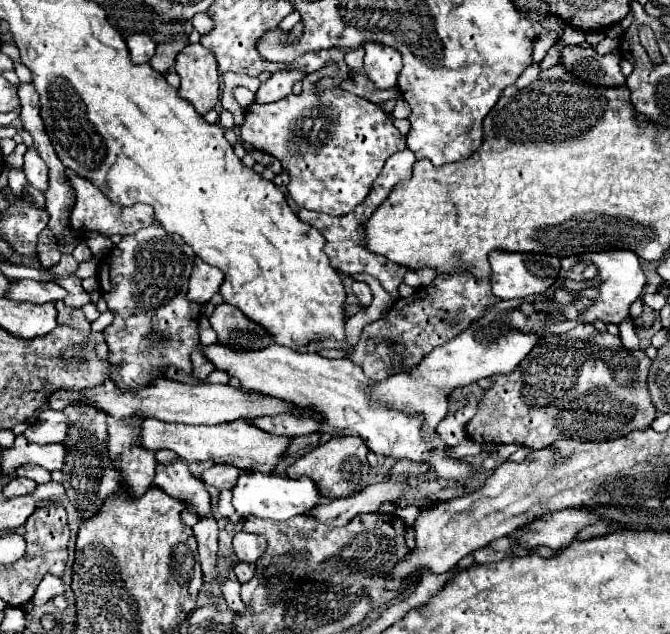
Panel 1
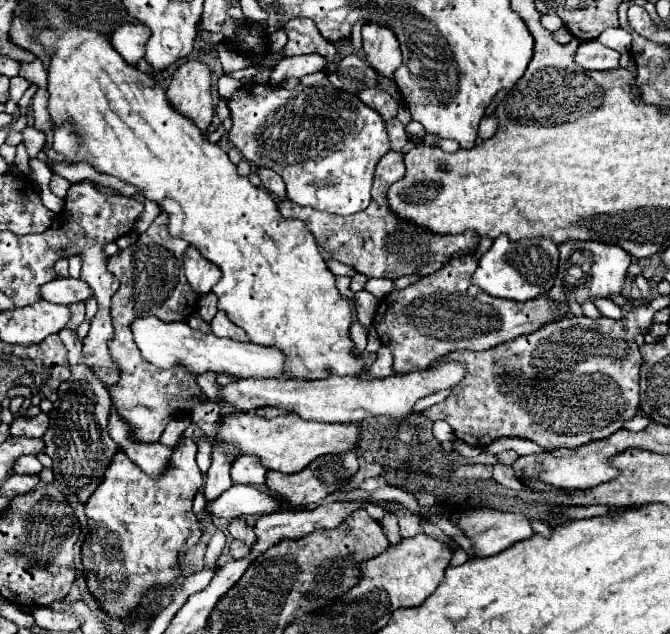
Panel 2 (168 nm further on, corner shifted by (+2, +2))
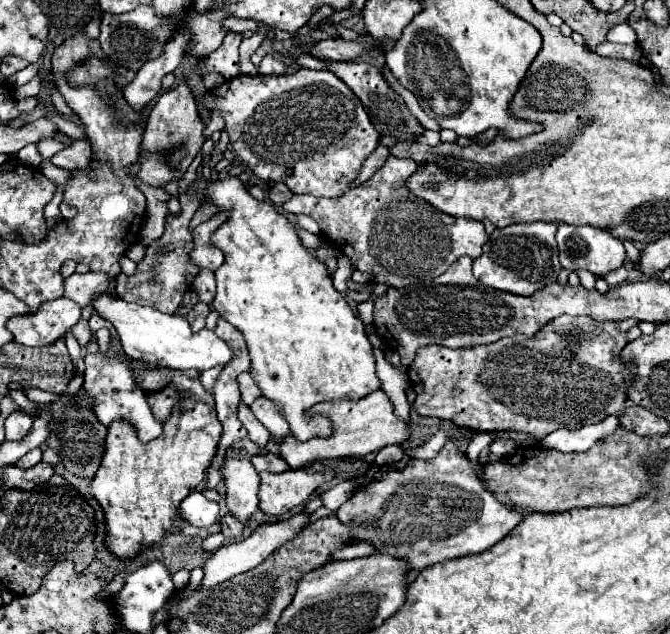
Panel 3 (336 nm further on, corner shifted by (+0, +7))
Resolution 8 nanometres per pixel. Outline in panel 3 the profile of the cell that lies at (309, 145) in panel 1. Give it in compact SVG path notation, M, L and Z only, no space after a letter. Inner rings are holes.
M299 69L295 75L239 75L235 79L229 79L225 81L223 85L219 85L217 89L213 89L209 95L207 95L207 103L211 109L221 109L223 113L223 119L225 119L225 129L229 131L229 139L231 139L231 145L233 145L233 151L237 153L237 157L249 165L249 169L263 181L275 181L275 183L285 183L291 193L307 193L307 195L313 195L313 197L331 197L331 199L337 199L341 197L345 191L351 189L353 181L357 179L365 159L377 149L379 145L379 131L373 127L367 111L363 109L363 103L359 101L359 97L337 77L333 75L331 71L311 71L311 69Z

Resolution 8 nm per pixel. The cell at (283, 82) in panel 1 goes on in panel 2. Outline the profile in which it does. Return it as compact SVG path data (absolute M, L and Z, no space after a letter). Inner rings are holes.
M305 54L305 56L287 56L283 58L271 74L269 84L271 86L281 86L281 80L287 76L295 76L295 78L303 78L307 74L313 72L323 72L327 68L327 60L319 54Z

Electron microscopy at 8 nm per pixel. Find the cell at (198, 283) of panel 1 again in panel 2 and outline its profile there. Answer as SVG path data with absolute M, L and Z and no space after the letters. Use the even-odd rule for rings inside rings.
M189 246L187 252L183 254L183 268L191 288L197 294L211 292L213 284L221 278L221 270L207 258L203 258L195 246Z

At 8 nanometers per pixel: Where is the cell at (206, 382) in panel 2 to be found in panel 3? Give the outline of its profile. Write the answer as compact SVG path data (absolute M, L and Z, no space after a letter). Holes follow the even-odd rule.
M239 401L239 405L237 405L237 415L239 415L239 421L243 423L243 427L247 429L249 439L251 439L253 443L257 443L259 447L265 447L265 445L269 443L269 439L271 439L271 433L255 419L255 415L253 415L251 409L249 409L249 405L245 405L243 401Z

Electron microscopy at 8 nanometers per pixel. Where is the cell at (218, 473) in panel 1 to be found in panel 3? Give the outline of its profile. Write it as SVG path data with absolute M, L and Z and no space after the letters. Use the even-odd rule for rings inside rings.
M263 453L263 455L253 455L251 457L251 463L255 467L257 473L263 473L263 471L271 471L271 473L281 473L285 469L289 469L289 465L275 453Z

